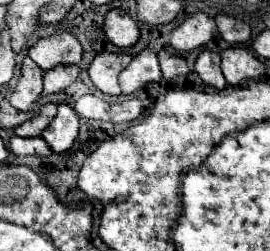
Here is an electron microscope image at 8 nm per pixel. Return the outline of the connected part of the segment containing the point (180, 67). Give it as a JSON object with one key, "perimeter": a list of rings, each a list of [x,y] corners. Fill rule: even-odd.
{"perimeter":[[[159,51],[157,57],[159,57],[159,63],[161,63],[161,73],[167,81],[189,73],[189,67],[187,67],[187,63],[181,55],[169,53],[169,51]]]}

